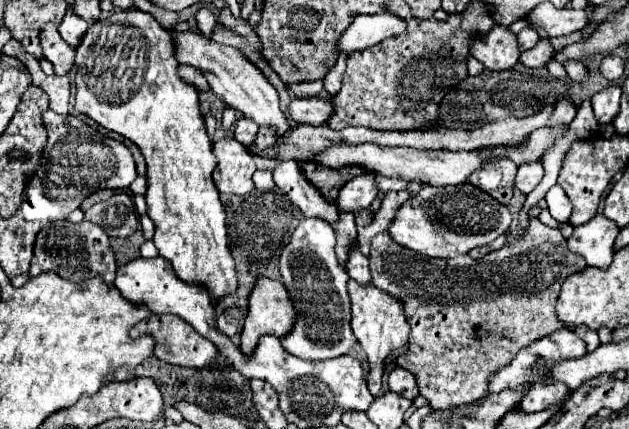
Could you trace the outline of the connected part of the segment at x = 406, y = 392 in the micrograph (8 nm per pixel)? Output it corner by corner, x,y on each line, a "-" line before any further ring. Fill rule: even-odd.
396,368
390,372
388,386
392,392
396,392
404,398
410,398
410,400
414,400
420,394
420,390
416,390
416,376
408,374
408,370
404,370
404,368

